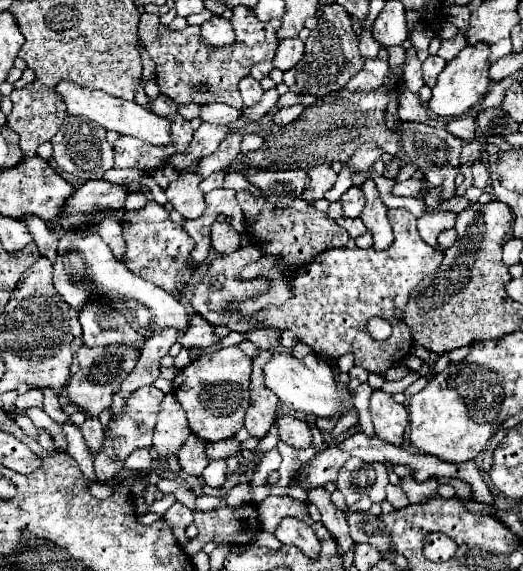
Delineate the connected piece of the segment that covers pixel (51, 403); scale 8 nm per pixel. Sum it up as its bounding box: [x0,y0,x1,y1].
[42,387,70,423]

